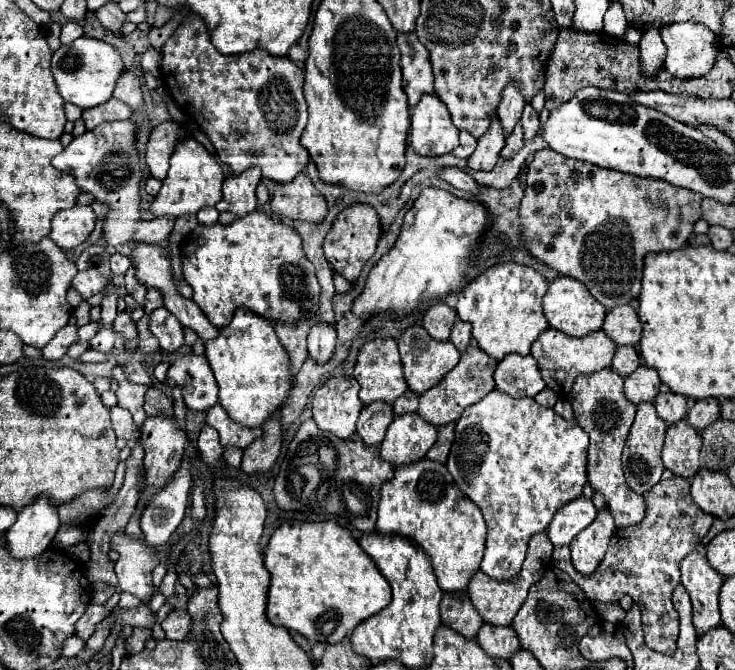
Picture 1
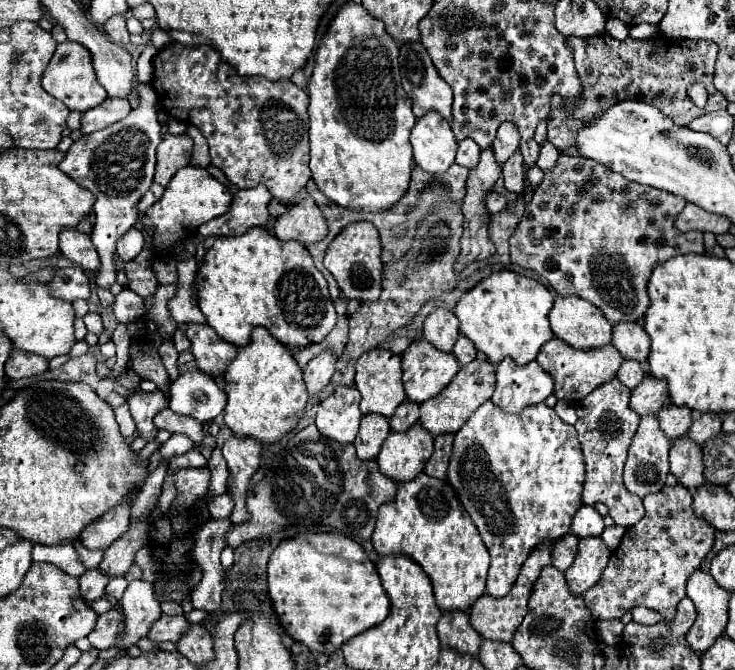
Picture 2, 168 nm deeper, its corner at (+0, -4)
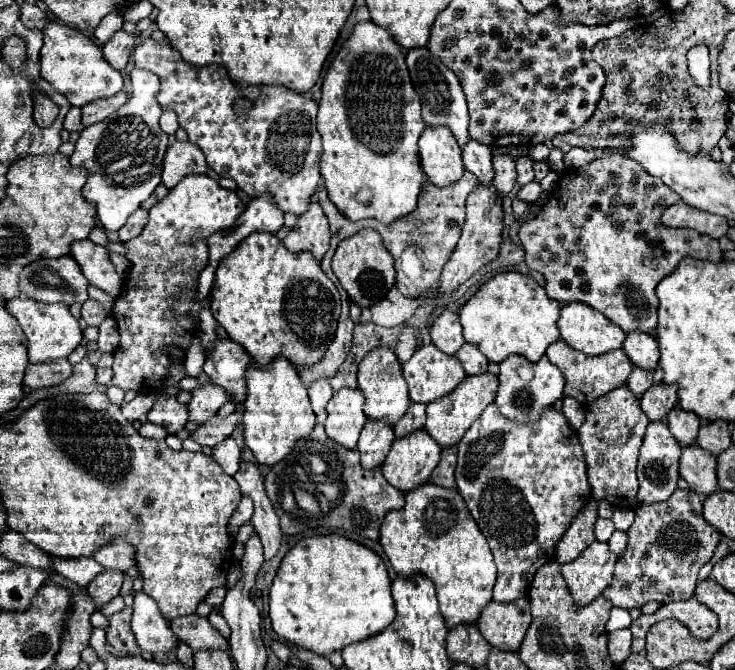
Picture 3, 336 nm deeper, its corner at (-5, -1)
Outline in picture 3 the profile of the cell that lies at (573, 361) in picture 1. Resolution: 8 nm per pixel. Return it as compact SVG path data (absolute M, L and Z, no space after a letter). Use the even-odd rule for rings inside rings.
M558 340L554 342L548 350L546 350L546 356L550 358L550 362L554 366L560 368L562 376L566 378L566 388L564 388L564 394L570 396L570 398L576 398L578 402L582 402L584 406L586 404L592 404L596 398L620 388L626 384L628 376L632 374L632 362L628 360L628 356L624 354L624 350L612 350L608 354L600 354L600 356L586 356L582 352L576 352L572 350L564 340Z

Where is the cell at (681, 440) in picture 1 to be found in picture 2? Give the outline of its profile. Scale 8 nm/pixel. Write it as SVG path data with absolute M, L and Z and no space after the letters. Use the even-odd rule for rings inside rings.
M689 437L673 439L669 451L669 465L671 473L677 481L687 489L697 489L705 483L703 479L703 463L701 463L701 445L691 441Z

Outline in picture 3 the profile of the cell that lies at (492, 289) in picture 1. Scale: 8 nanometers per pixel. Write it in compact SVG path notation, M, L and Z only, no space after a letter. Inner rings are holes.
M502 272L494 276L460 310L466 342L478 346L488 362L496 364L500 364L510 354L520 354L530 362L538 362L546 348L560 340L556 326L558 316L560 304L550 300L534 278L518 272Z

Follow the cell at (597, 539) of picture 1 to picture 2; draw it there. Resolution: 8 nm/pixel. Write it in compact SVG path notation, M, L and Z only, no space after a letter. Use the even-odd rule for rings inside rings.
M601 537L579 539L575 561L565 571L569 589L575 591L575 595L583 595L589 587L593 587L599 581L609 555L611 551L607 549Z

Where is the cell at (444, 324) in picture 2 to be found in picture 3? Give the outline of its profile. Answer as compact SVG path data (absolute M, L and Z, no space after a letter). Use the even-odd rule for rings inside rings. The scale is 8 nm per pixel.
M444 310L430 326L430 338L436 348L440 348L444 354L454 356L460 346L464 344L462 336L462 324L456 312Z

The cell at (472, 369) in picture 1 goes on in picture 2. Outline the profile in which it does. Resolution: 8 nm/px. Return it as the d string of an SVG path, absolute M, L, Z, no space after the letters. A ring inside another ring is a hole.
M471 361L459 369L459 373L453 377L453 381L433 399L425 401L421 405L421 417L419 423L431 431L433 437L443 433L457 433L459 427L467 421L467 417L485 401L491 399L495 391L495 367L489 361Z

